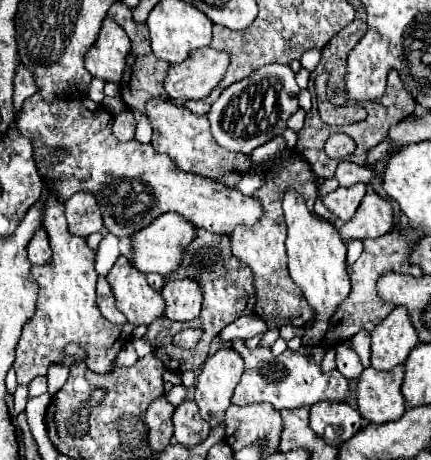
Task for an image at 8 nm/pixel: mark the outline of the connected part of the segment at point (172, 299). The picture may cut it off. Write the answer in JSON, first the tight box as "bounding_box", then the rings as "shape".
{"bounding_box":[162,280,200,322],"shape":[[[192,280],[168,282],[162,290],[162,298],[166,300],[166,310],[162,316],[168,320],[188,322],[200,314],[200,286]]]}

